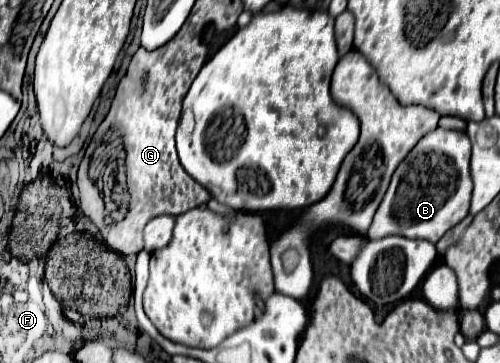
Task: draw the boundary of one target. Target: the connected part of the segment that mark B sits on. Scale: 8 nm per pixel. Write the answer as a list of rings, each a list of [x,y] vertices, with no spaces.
[[[437,127],[427,133],[397,167],[385,199],[367,231],[367,237],[381,239],[387,235],[401,235],[437,243],[469,213],[473,193],[469,157],[471,143],[465,131]]]

